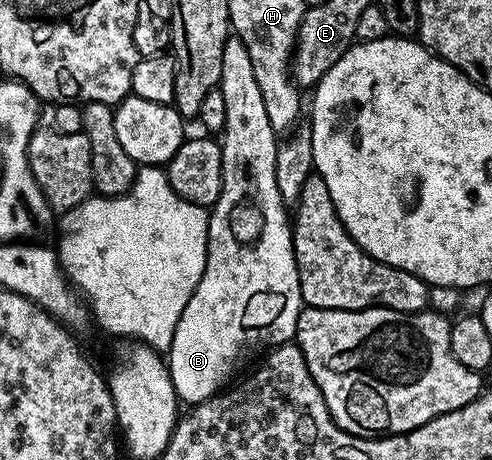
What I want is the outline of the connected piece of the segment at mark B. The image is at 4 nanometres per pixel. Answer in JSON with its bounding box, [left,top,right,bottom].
[167,38,303,406]

